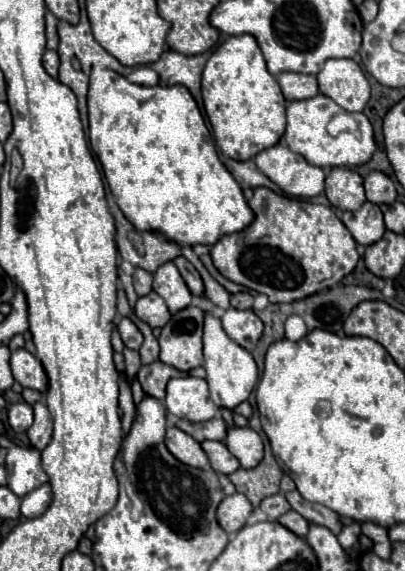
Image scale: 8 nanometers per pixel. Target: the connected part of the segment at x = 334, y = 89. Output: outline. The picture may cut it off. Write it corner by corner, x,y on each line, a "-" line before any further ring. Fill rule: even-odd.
329,59
317,73
319,91
331,97
345,111
363,111
369,101
371,87
353,59

